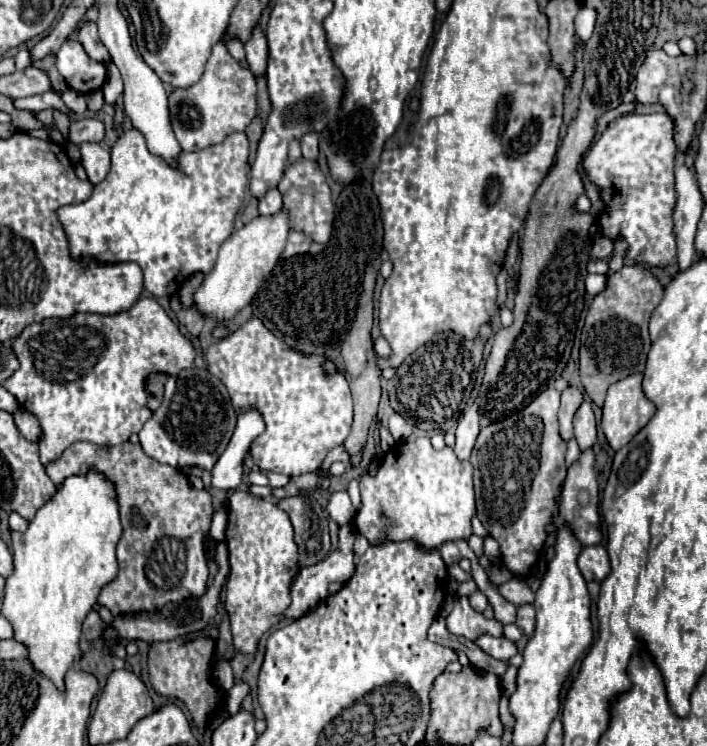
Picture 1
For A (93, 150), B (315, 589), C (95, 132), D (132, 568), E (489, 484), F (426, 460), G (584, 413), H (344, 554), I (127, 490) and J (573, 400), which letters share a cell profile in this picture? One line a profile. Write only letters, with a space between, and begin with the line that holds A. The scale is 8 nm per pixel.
A
B H
C
D I
E
F
G
J

